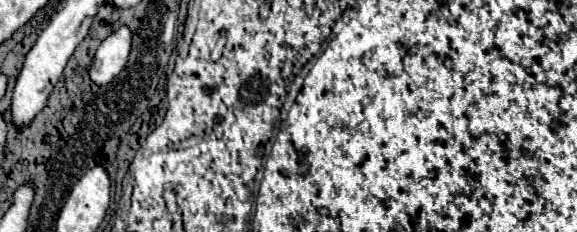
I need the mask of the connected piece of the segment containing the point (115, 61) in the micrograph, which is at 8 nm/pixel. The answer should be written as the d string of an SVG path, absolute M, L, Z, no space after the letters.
M123 26L109 34L95 52L93 64L89 68L91 82L95 82L95 86L105 86L107 82L111 82L127 64L129 50L131 50L129 28Z

